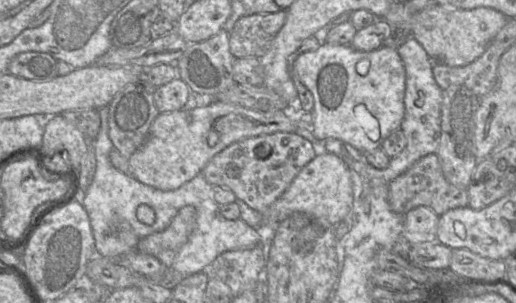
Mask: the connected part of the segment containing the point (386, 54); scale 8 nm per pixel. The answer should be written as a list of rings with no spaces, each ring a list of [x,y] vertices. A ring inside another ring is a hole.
[[[325,42],[318,49],[299,55],[294,62],[294,70],[302,84],[313,95],[313,135],[318,140],[335,138],[363,153],[370,153],[381,147],[382,142],[400,128],[405,113],[406,72],[397,49],[382,45],[376,50],[363,52],[355,50],[351,45],[333,45]],[[364,58],[370,61],[370,68],[367,75],[361,76],[356,71],[356,64]]]

